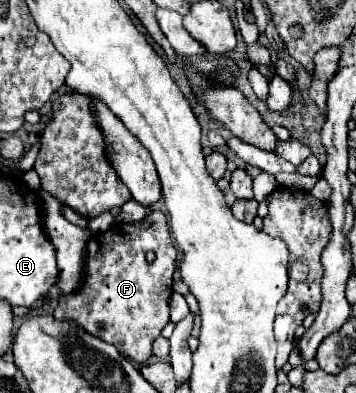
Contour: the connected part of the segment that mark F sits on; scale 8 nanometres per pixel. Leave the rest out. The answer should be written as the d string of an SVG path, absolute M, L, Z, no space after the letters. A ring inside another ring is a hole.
M150 211L136 223L116 223L106 233L90 237L82 289L62 295L54 317L74 321L86 333L112 343L136 363L146 363L152 357L154 339L170 321L168 299L172 295L174 259L176 247L162 211ZM148 251L156 253L154 263L146 261Z

